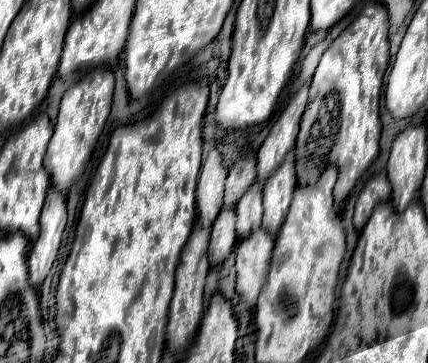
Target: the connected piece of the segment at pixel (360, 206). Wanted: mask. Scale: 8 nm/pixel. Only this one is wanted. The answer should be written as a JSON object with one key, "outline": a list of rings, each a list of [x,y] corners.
{"outline":[[[378,173],[374,175],[362,189],[362,193],[358,195],[358,201],[356,201],[356,211],[354,211],[354,227],[358,231],[362,231],[362,227],[366,225],[374,205],[382,199],[388,199],[390,195],[390,185],[386,181],[386,175],[384,173]]]}

